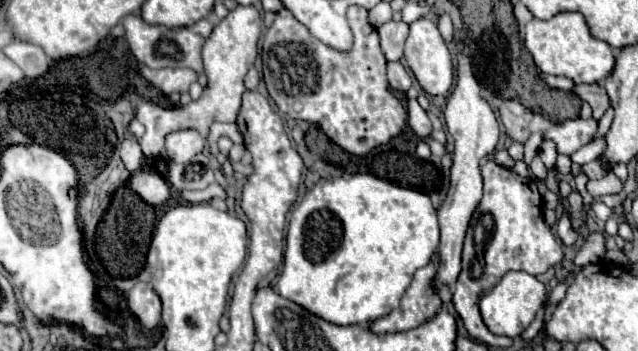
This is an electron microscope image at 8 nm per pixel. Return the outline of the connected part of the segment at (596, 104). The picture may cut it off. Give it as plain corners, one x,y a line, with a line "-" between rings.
578,84
574,90
584,102
588,102
594,110
594,118
600,120
604,112
610,108
610,98
600,84

